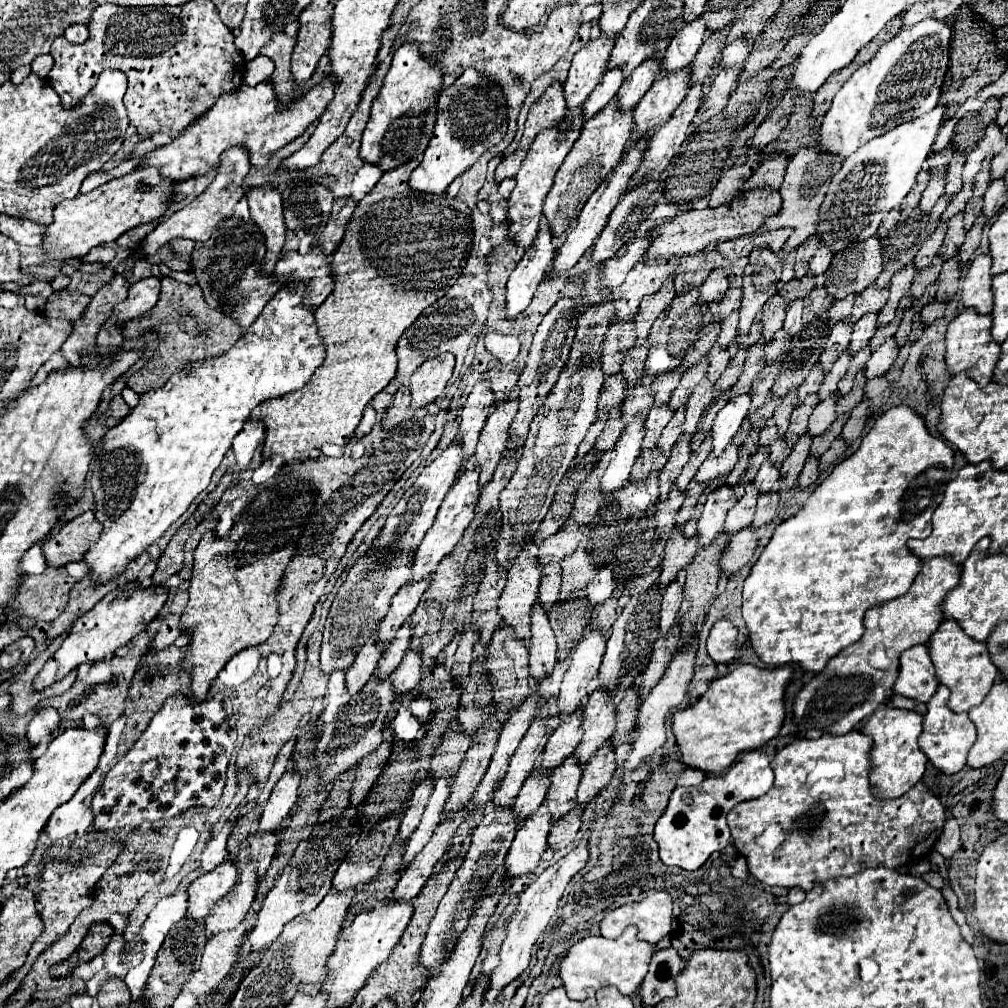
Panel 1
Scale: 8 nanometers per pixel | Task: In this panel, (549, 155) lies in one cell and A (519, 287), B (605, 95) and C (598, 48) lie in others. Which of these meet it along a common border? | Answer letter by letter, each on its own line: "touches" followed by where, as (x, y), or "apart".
A: touches (536, 233)
B: touches (583, 113)
C: touches (574, 107)

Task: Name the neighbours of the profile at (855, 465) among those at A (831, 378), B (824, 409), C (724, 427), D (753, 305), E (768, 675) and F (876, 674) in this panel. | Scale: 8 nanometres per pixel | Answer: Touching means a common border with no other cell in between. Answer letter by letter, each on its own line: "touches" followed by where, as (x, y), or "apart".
A: apart
B: apart
C: apart
D: apart
E: touches (781, 665)
F: touches (864, 615)

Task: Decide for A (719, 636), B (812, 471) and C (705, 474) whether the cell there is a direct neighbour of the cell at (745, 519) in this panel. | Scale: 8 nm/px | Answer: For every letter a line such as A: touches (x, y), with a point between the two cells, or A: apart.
A: apart
B: apart
C: apart

